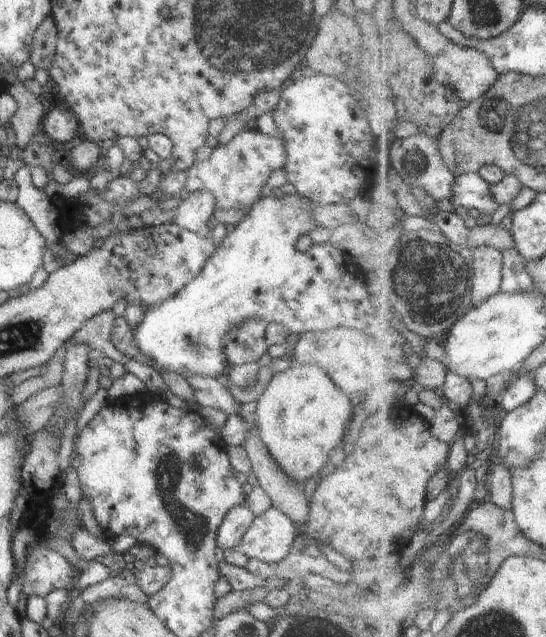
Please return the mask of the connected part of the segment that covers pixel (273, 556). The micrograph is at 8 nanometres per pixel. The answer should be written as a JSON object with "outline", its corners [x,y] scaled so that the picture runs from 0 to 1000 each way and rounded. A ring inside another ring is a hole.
{"outline":[[[505,796],[469,810],[440,846],[436,863],[480,882],[513,882],[535,867],[544,835],[538,821]]]}

